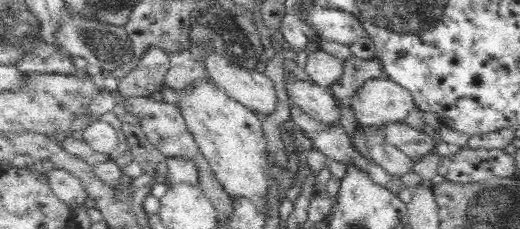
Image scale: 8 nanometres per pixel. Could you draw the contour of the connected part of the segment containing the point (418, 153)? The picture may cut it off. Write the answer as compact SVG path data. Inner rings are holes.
M406 122L388 124L379 130L386 134L386 142L398 147L413 163L431 153L436 146L433 137L429 137L424 130L413 129Z

